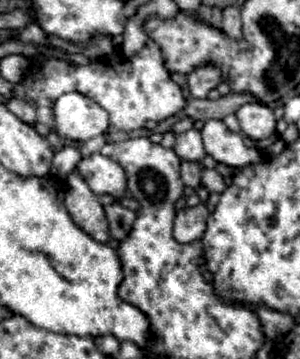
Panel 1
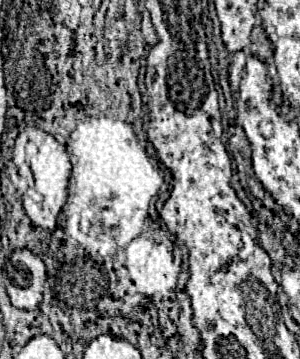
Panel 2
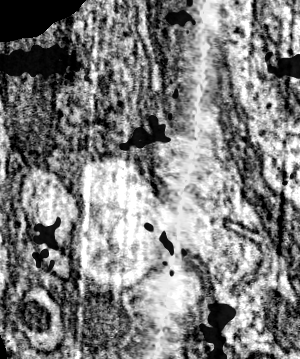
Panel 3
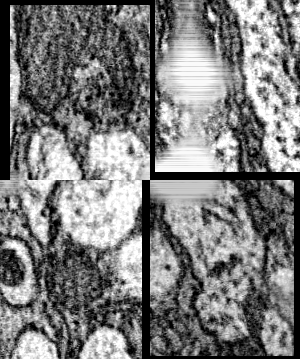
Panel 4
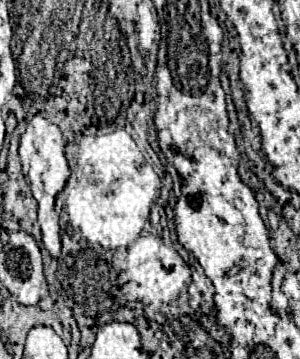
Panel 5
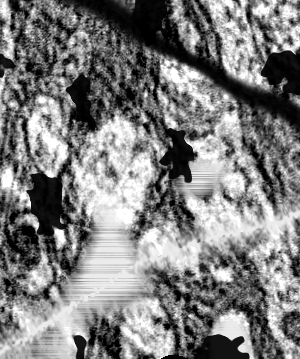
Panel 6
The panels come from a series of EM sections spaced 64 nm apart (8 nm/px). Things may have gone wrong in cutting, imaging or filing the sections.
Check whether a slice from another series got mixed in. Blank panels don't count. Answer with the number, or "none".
1

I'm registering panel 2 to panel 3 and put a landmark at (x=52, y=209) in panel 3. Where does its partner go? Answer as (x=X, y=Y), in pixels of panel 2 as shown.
(x=45, y=166)

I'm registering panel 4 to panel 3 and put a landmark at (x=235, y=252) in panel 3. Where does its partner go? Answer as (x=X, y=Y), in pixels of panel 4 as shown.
(x=213, y=235)

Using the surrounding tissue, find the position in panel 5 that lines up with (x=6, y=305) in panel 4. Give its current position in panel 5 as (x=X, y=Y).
(x=15, y=305)

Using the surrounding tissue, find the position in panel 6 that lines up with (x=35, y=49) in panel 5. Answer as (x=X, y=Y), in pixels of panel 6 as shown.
(x=35, y=27)

